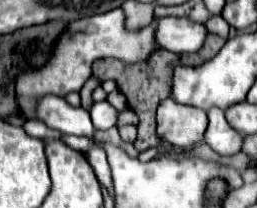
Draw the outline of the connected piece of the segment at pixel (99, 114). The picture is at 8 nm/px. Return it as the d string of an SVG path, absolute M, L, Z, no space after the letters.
M107 101L93 103L89 113L91 113L91 121L93 121L95 129L109 129L109 127L113 127L117 123L117 113Z

